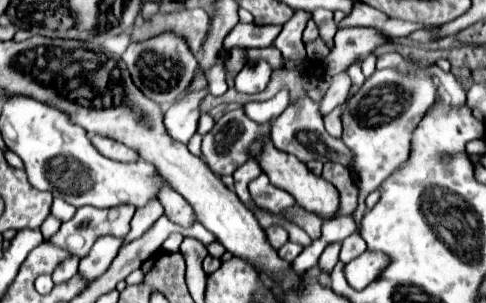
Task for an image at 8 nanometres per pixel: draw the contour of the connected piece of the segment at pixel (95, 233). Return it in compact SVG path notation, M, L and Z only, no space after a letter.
M128 204L106 210L82 206L68 222L60 226L60 230L50 238L50 242L72 254L86 256L98 236L126 236L130 232L130 220L134 216L134 210L136 208Z

